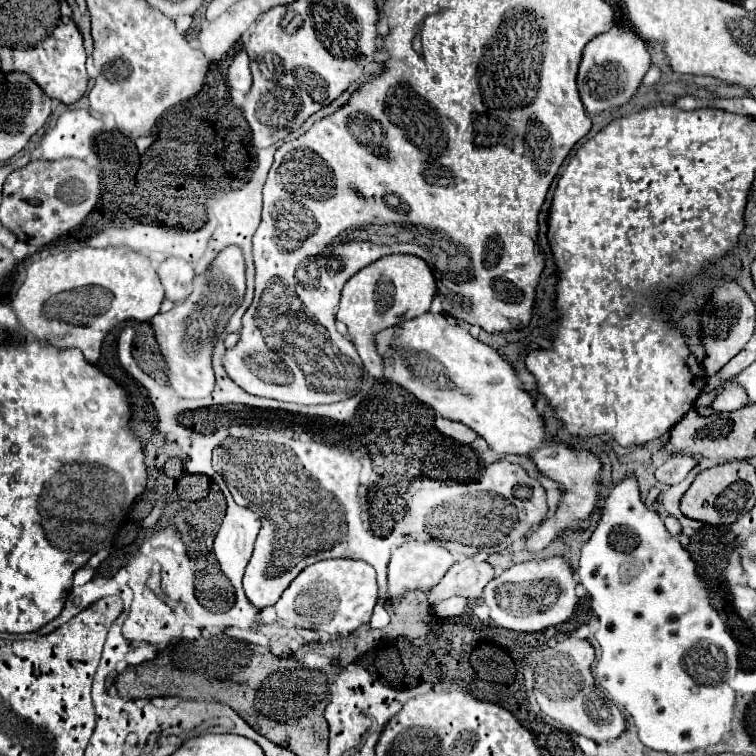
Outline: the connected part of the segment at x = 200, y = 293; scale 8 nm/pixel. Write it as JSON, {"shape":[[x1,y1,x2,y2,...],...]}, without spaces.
{"shape":[[230,246,222,250,214,262,206,268,206,274,200,274,194,278,194,292,186,302,176,302,174,308,166,314,156,314,152,320,152,328,162,352,162,358,166,362,166,378,168,384,182,394,184,398,204,398,214,390,214,370,212,370,212,348,216,340,220,338,220,332,224,332,230,316,238,310,238,306,244,302,246,294,246,266,244,266,244,254,238,246]]}

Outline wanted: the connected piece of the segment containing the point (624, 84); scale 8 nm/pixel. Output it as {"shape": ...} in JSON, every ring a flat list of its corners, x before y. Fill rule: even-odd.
{"shape":[[612,28,592,38,586,46,578,70,578,90,586,106,586,112,602,112,606,108,626,104,634,96,648,68,650,54,646,50,646,44,638,34,632,34,632,30]]}

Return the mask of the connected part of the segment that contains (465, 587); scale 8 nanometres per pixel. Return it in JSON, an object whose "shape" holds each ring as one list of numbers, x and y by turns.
{"shape":[[472,558,456,562,444,578,428,592,428,602,436,606,438,602,450,596,464,596,464,598,478,598,484,586,494,578,494,568,488,562,476,562]]}

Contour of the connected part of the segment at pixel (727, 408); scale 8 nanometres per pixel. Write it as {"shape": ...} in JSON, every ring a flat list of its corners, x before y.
{"shape":[[732,384,732,386,724,388,722,394,712,402,712,408,718,412,732,412,732,410,738,410,746,404,748,404,746,392,738,384]]}

